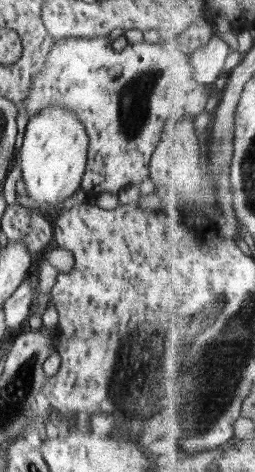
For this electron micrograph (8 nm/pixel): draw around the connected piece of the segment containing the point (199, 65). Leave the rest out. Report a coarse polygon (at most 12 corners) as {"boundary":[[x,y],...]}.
{"boundary":[[224,38],[192,53],[198,82],[213,86],[232,54]]}

